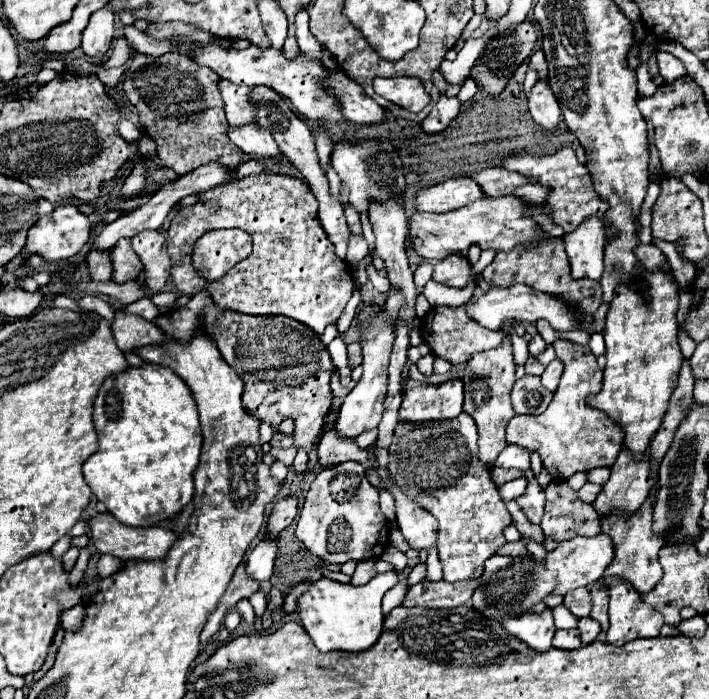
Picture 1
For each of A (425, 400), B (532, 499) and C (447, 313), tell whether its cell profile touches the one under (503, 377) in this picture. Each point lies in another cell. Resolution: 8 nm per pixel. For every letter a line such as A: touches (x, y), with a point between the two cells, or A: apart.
A: touches (462, 393)
B: apart
C: touches (487, 350)

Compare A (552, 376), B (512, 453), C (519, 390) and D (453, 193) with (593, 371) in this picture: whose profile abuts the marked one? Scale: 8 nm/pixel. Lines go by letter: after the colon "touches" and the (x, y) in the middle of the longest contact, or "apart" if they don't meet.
A: touches (561, 373)
B: touches (520, 445)
C: touches (539, 413)
D: apart

